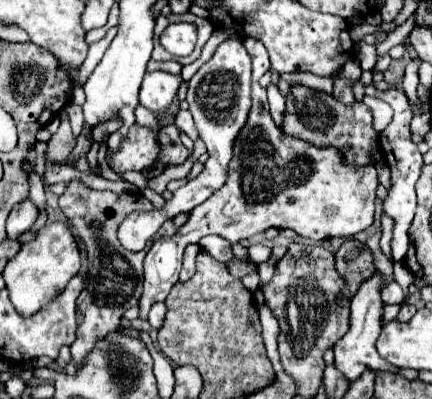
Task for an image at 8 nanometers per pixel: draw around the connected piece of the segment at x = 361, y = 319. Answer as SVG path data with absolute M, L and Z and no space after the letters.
M375 273L375 277L367 279L359 291L355 293L355 297L351 299L351 327L347 331L345 337L341 337L335 343L335 367L345 373L345 377L349 381L355 381L357 377L361 377L363 371L367 369L375 369L375 371L391 371L397 373L397 369L383 361L375 349L375 341L381 333L381 313L383 313L383 301L381 301L381 273Z

